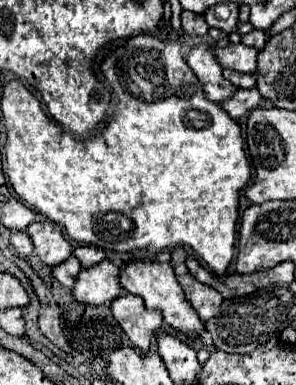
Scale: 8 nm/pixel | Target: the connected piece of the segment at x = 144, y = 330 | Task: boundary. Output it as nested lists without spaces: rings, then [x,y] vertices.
[[[123,293],[111,303],[111,311],[115,313],[117,323],[125,329],[127,337],[133,345],[143,351],[149,351],[151,339],[163,325],[163,317],[159,311],[149,311],[141,297]]]

